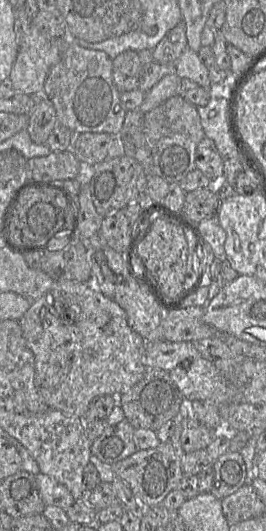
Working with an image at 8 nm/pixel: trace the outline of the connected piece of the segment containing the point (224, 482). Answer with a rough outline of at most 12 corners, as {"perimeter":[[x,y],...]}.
{"perimeter":[[239,452],[213,462],[210,494],[223,499],[246,483]]}

